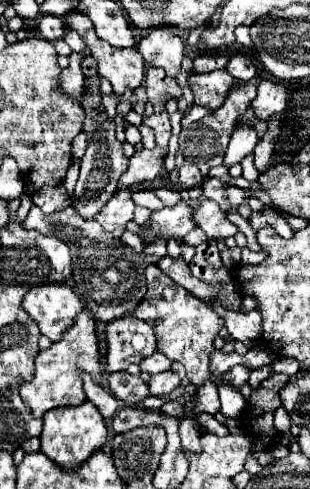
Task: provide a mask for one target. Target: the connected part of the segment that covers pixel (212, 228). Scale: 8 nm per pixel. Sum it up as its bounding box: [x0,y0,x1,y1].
[193,198,237,238]

